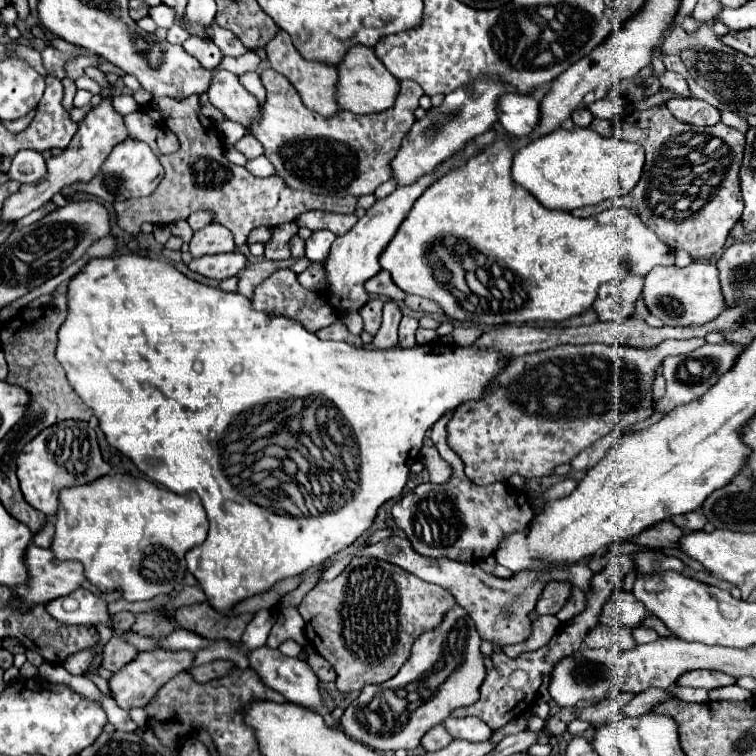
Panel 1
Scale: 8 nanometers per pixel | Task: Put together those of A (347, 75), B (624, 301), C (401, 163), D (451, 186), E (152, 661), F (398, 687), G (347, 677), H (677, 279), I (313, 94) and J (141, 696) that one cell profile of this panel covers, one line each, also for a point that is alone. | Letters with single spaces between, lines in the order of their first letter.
A
B
C
D
E J
F
G
H
I

